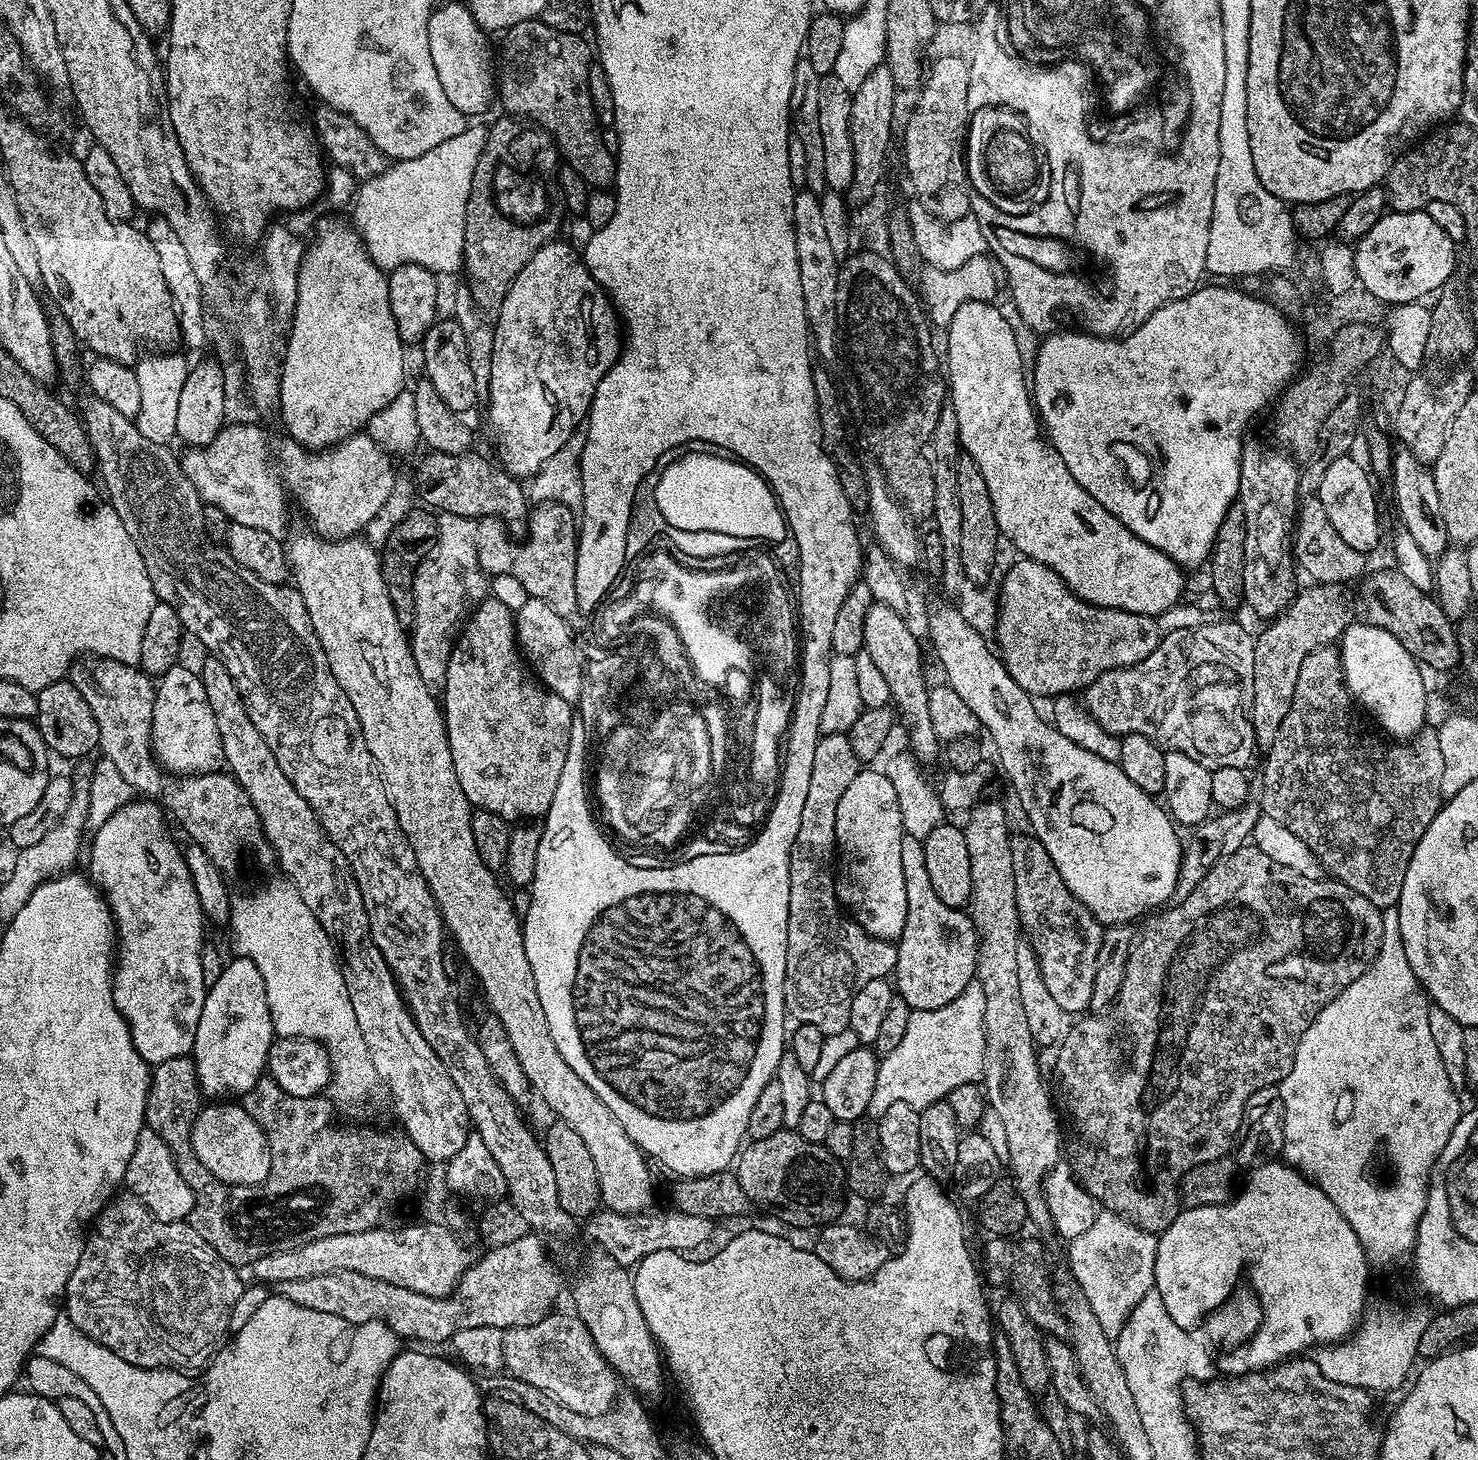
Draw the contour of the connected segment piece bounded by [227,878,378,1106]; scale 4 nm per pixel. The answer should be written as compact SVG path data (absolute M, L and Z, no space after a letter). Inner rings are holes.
M286 878L280 880L268 880L261 888L256 888L253 892L248 892L245 896L236 896L232 902L232 913L227 922L227 927L232 928L232 944L236 947L234 950L236 956L245 956L250 958L250 962L254 962L254 966L258 966L258 971L262 974L262 982L266 982L266 1002L270 1006L270 1018L272 1019L272 1030L277 1037L297 1036L298 1038L306 1038L308 1040L319 1040L328 1052L328 1057L332 1063L332 1083L328 1085L326 1092L330 1097L333 1105L340 1104L364 1104L368 1100L368 1095L375 1090L376 1084L378 1088L378 1077L372 1061L370 1050L366 1046L366 1038L362 1038L362 1030L358 1030L358 1018L354 1018L354 1006L350 1006L350 994L346 994L346 982L342 978L342 970L340 962L336 954L336 945L332 939L326 934L326 930L322 926L322 922L318 922L318 918L314 918L310 906L306 906L306 902L302 902L302 894L298 894L298 890Z

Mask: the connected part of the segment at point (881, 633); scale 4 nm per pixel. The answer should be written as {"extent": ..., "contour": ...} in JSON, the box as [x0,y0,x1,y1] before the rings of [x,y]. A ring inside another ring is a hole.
{"extent":[863,602,942,762],"contour":[[[874,602],[865,616],[863,651],[868,652],[870,658],[874,658],[879,672],[886,677],[899,723],[901,720],[908,731],[907,747],[917,761],[923,762],[932,760],[935,756],[937,759],[941,755],[942,741],[938,734],[934,734],[934,726],[930,723],[930,683],[924,677],[924,658],[920,654],[920,644],[904,618],[890,606]]]}

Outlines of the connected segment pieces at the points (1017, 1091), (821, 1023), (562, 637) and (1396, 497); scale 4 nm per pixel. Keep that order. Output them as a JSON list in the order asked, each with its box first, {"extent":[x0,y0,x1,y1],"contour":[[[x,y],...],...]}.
[{"extent":[962,799,1062,1226],"contour":[[[981,799],[967,809],[968,821],[962,824],[966,850],[970,850],[970,919],[980,940],[974,980],[982,986],[982,994],[986,997],[982,1087],[987,1107],[998,1114],[1006,1130],[1010,1145],[1006,1164],[1012,1167],[1010,1176],[1018,1194],[1022,1194],[1022,1202],[1026,1202],[1028,1219],[1033,1225],[1048,1226],[1052,1218],[1044,1197],[1044,1179],[1062,1160],[1060,1128],[1040,1074],[1040,1062],[1036,1058],[1038,1049],[1026,1022],[1018,987],[1018,946],[1022,943],[1022,929],[1014,894],[1014,858],[1008,816],[998,801],[988,799]]]},{"extent":[784,734,896,1036],"contour":[[[830,734],[829,736],[821,735],[814,750],[814,770],[810,770],[810,790],[806,793],[806,802],[802,806],[802,822],[798,825],[798,834],[794,838],[794,846],[790,850],[790,902],[788,903],[788,925],[786,926],[786,978],[784,979],[784,1007],[789,1017],[793,1016],[793,1021],[818,1026],[825,1036],[838,1034],[846,1030],[850,1022],[850,1002],[854,1002],[854,994],[866,986],[866,982],[874,982],[891,977],[896,971],[896,944],[890,940],[874,938],[862,930],[851,916],[847,915],[839,900],[836,898],[836,878],[834,875],[834,861],[837,859],[836,851],[836,815],[838,814],[838,802],[842,798],[842,793],[850,782],[862,770],[862,761],[854,754],[854,746],[850,746],[847,735]]]},{"extent":[514,599,584,701],"contour":[[[529,599],[522,610],[514,614],[516,621],[516,642],[527,667],[531,669],[537,680],[558,698],[569,701],[576,696],[580,684],[580,675],[584,672],[581,653],[576,646],[573,629],[550,606],[541,600]]]},{"extent":[1392,450,1450,558],"contour":[[[1400,450],[1392,458],[1392,498],[1396,502],[1396,512],[1400,515],[1399,527],[1414,538],[1415,544],[1430,558],[1439,558],[1448,547],[1450,541],[1446,534],[1446,525],[1442,519],[1438,499],[1438,486],[1434,486],[1434,474],[1427,464],[1418,462],[1413,452]]]}]

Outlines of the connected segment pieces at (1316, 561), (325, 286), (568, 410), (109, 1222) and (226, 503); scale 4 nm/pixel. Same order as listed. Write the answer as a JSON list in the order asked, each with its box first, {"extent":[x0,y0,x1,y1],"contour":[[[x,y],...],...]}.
[{"extent":[1292,498,1366,584],"contour":[[[1304,498],[1299,501],[1296,514],[1296,526],[1292,542],[1295,563],[1299,571],[1309,576],[1309,581],[1318,584],[1340,584],[1340,576],[1363,577],[1366,572],[1365,553],[1354,550],[1346,538],[1334,530],[1330,518],[1326,518],[1326,510],[1319,498]]]},{"extent":[278,223,406,450],"contour":[[[351,223],[328,224],[320,233],[318,232],[311,237],[311,240],[313,239],[312,244],[310,240],[310,243],[305,247],[302,266],[298,270],[298,302],[290,321],[292,329],[288,332],[288,345],[284,348],[284,356],[282,352],[280,402],[278,405],[278,413],[280,412],[281,418],[284,419],[284,428],[292,435],[289,437],[295,443],[309,450],[330,448],[338,441],[345,440],[352,433],[361,431],[367,425],[368,420],[374,418],[374,414],[378,414],[378,410],[382,410],[382,406],[392,402],[396,395],[405,391],[406,388],[406,384],[404,384],[404,351],[406,351],[406,345],[398,334],[397,313],[396,316],[392,313],[392,292],[388,289],[387,278],[384,277],[387,276],[385,269],[380,268],[368,257],[368,251],[364,248],[363,242],[360,241],[360,235]]]},{"extent":[486,238,616,478],"contour":[[[557,238],[544,244],[526,266],[514,278],[510,290],[502,298],[500,311],[494,316],[494,352],[490,362],[490,378],[486,395],[488,395],[488,424],[496,431],[496,440],[500,443],[500,448],[504,453],[498,457],[499,463],[505,472],[517,478],[531,478],[535,476],[537,470],[546,462],[546,458],[551,458],[561,446],[566,443],[566,438],[574,434],[576,428],[585,423],[588,409],[592,407],[592,395],[598,390],[598,382],[610,369],[612,363],[616,361],[612,357],[612,340],[588,340],[588,280],[591,278],[590,270],[585,266],[581,253],[576,252],[567,244],[563,238]]]},{"extent":[64,1194,246,1369],"contour":[[[131,1194],[108,1201],[87,1233],[74,1274],[64,1288],[66,1319],[82,1334],[114,1350],[139,1368],[203,1369],[220,1351],[229,1335],[231,1310],[246,1287],[235,1267],[227,1264],[191,1226],[182,1220],[162,1222]]]},{"extent":[180,423,288,538],"contour":[[[225,423],[220,433],[204,448],[188,448],[180,456],[180,465],[194,482],[205,505],[225,512],[233,524],[254,526],[266,534],[280,538],[288,528],[288,512],[284,509],[284,484],[272,461],[272,444],[268,432],[256,424]]]}]

